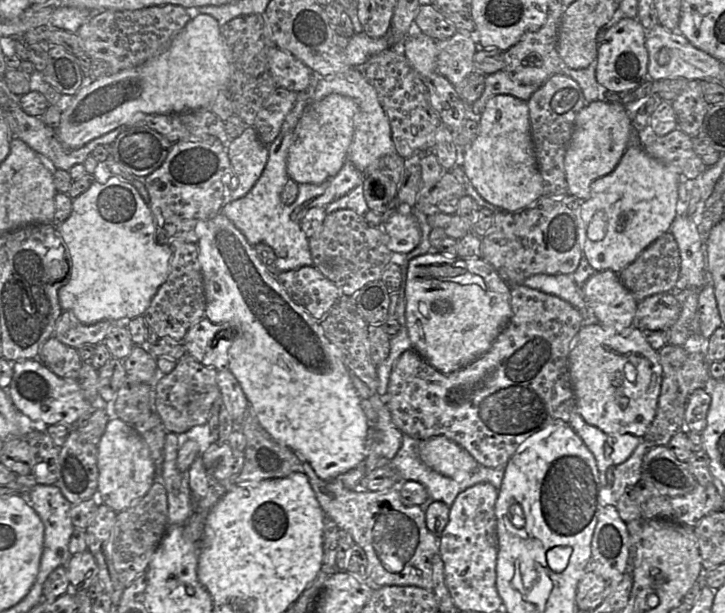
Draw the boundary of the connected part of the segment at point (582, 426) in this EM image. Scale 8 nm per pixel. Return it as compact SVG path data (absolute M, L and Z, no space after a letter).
M576 410L570 415L569 426L594 456L601 486L610 493L606 470L626 461L640 443L641 438L630 434L607 435L585 423Z

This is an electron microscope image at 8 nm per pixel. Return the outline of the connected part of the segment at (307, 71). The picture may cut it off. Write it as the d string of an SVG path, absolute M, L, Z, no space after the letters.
M272 46L268 51L268 62L277 87L299 93L310 86L312 70L290 52Z

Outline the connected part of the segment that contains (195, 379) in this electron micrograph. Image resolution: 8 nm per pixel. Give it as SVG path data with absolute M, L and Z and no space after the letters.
M186 353L177 361L176 367L170 373L163 375L154 384L155 412L160 417L167 433L179 435L208 422L213 403L220 397L217 371L213 367L202 365L193 356Z

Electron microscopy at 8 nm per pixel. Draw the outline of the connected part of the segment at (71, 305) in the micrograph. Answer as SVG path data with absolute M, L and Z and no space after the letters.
M116 175L105 184L94 181L88 190L72 200L70 216L56 227L72 259L69 279L58 292L63 311L71 312L85 325L103 320L126 324L135 317L143 316L153 296L169 276L173 249L171 245L157 242L153 214L138 190Z

